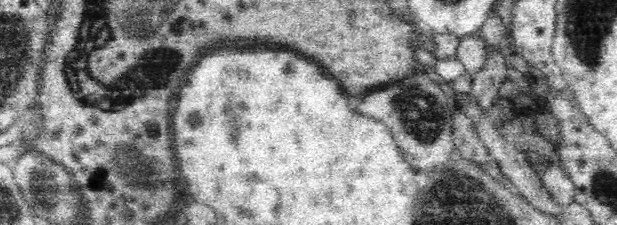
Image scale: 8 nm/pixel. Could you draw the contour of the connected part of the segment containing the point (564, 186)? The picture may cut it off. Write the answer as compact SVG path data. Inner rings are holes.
M546 164L535 171L550 194L552 201L562 207L570 205L574 197L574 184L570 176L557 165Z

